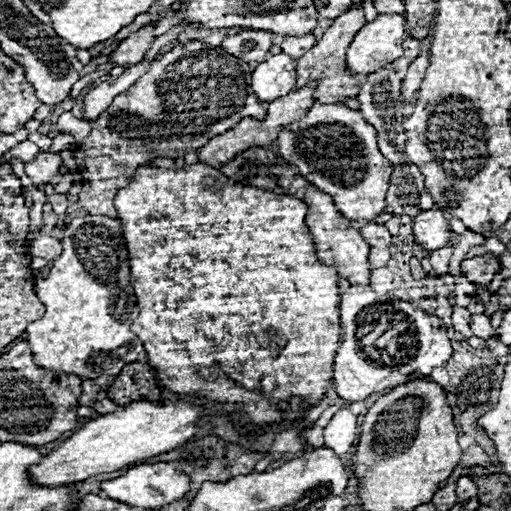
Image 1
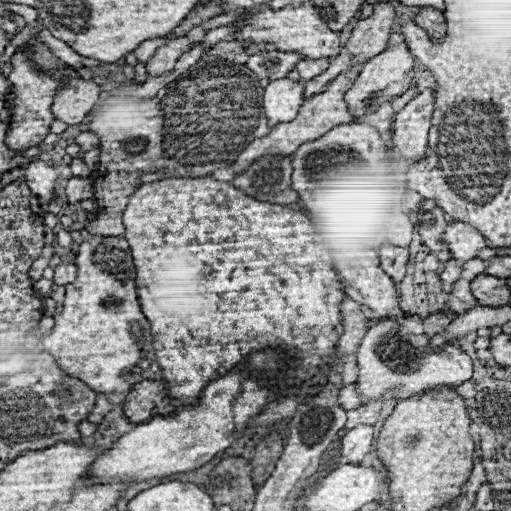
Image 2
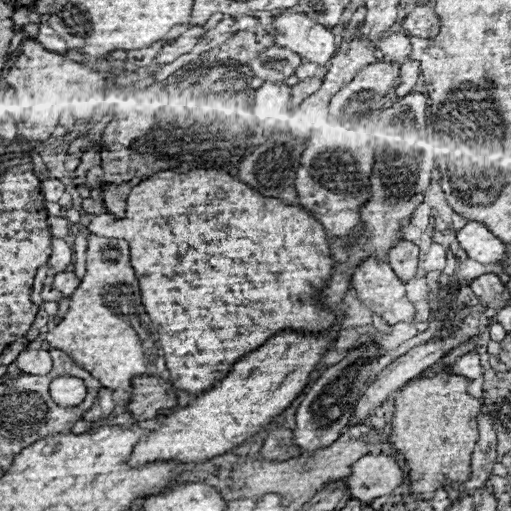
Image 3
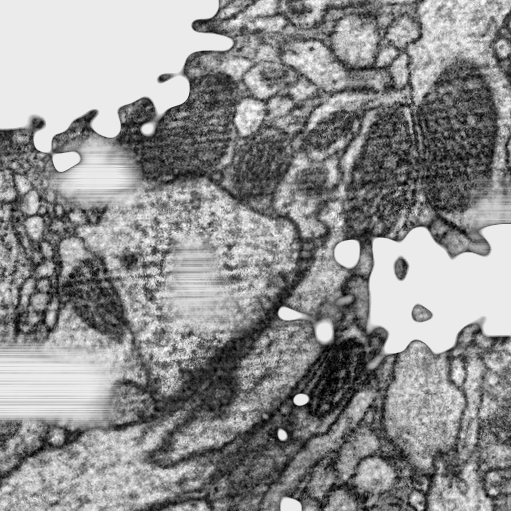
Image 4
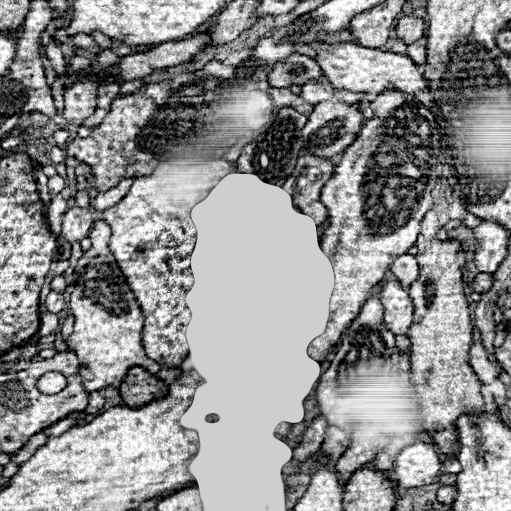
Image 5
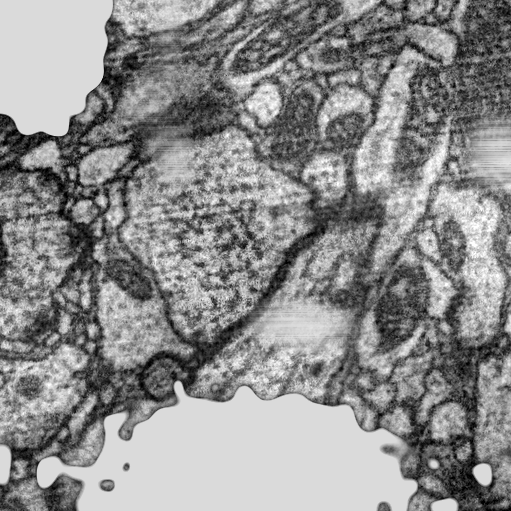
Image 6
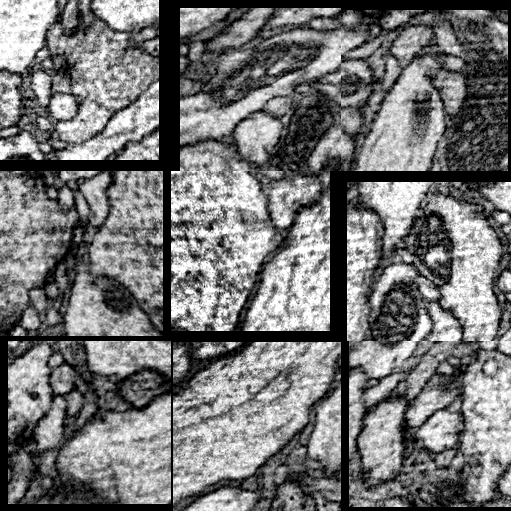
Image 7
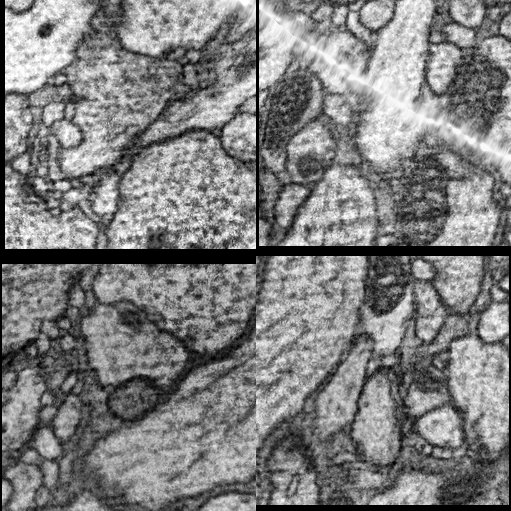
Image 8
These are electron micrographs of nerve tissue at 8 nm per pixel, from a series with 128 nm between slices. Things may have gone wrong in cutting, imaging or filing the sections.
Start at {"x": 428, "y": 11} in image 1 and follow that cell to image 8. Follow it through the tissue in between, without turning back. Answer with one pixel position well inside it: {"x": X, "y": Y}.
{"x": 377, "y": 12}

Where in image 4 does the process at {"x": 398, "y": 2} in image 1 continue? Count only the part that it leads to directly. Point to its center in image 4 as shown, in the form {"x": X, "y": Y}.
{"x": 464, "y": 123}

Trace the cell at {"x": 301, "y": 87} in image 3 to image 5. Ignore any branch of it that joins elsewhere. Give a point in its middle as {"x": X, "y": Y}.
{"x": 280, "y": 97}

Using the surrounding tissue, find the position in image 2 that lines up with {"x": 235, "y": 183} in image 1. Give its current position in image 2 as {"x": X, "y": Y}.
{"x": 250, "y": 203}

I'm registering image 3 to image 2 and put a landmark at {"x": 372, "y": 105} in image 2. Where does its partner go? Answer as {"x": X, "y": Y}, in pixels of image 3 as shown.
{"x": 367, "y": 106}

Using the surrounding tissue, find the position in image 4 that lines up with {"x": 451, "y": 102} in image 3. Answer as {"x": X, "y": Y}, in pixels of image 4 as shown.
{"x": 438, "y": 111}

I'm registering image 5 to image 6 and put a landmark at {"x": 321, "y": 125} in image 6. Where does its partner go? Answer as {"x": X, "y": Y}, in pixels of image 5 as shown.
{"x": 301, "y": 143}

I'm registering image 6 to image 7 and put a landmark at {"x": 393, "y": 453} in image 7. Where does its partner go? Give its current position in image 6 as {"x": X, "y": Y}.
{"x": 416, "y": 436}

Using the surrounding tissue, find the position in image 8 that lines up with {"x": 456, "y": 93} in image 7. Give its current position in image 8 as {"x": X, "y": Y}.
{"x": 431, "y": 62}

